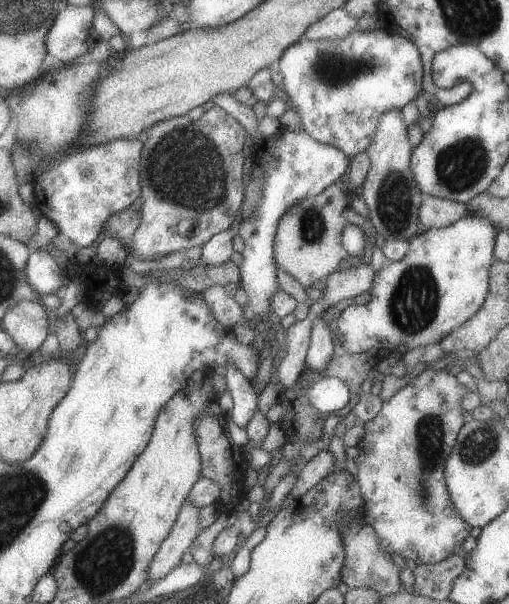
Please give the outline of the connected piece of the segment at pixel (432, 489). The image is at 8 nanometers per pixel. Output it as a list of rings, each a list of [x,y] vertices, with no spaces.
[[[430,365],[426,366],[422,372],[419,372],[415,378],[409,380],[401,389],[393,394],[389,399],[384,400],[381,404],[381,408],[377,413],[377,416],[371,418],[364,423],[364,436],[356,444],[358,448],[358,455],[355,458],[354,463],[357,467],[357,473],[355,479],[357,486],[360,488],[362,499],[364,500],[364,506],[361,510],[363,516],[365,516],[363,522],[369,523],[374,530],[374,534],[377,535],[380,547],[388,554],[388,552],[396,552],[401,555],[405,560],[412,560],[416,565],[422,565],[423,563],[435,564],[445,560],[449,555],[453,554],[452,548],[460,546],[463,540],[468,536],[469,530],[472,526],[469,526],[460,516],[455,512],[454,506],[449,500],[447,489],[444,483],[444,462],[454,445],[455,437],[464,423],[461,419],[464,410],[461,408],[461,397],[466,393],[465,385],[459,383],[455,377],[455,370],[446,368],[434,369]]]

